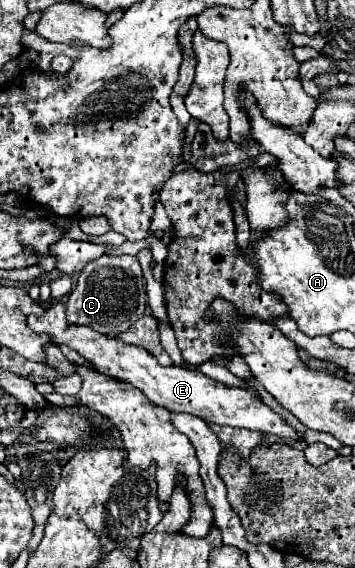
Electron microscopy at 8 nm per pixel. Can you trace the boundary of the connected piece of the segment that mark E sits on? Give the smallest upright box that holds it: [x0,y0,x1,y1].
[28,302,302,440]

